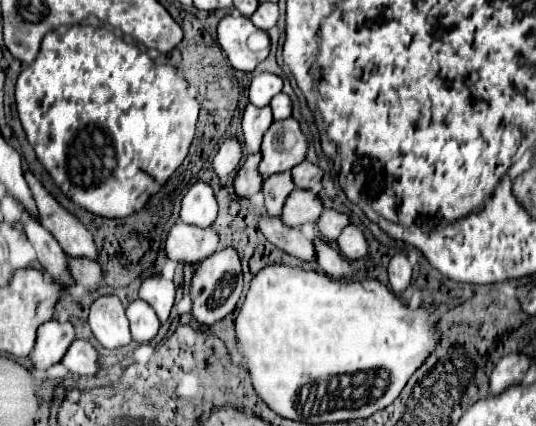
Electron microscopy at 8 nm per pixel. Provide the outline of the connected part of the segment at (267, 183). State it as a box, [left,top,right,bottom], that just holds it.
[262,171,294,217]

